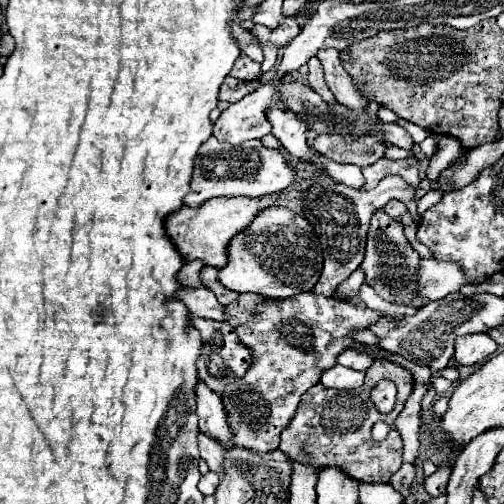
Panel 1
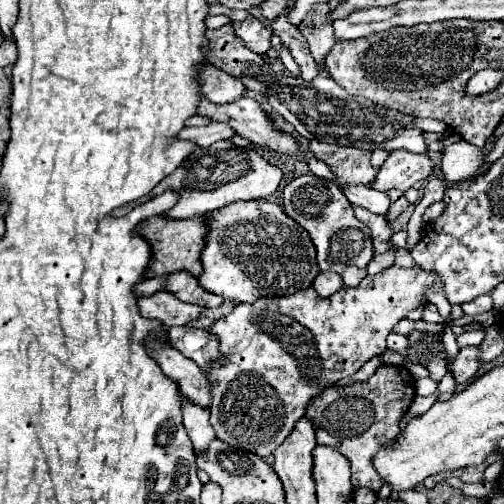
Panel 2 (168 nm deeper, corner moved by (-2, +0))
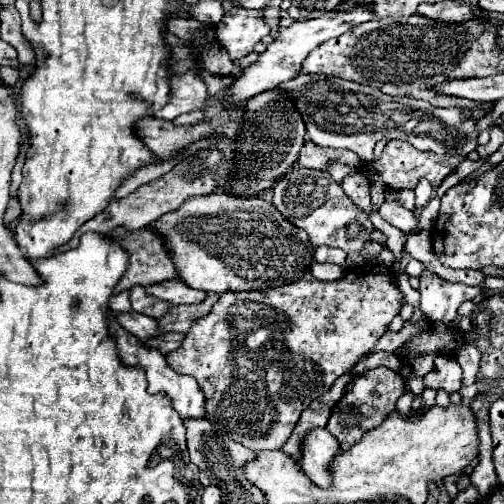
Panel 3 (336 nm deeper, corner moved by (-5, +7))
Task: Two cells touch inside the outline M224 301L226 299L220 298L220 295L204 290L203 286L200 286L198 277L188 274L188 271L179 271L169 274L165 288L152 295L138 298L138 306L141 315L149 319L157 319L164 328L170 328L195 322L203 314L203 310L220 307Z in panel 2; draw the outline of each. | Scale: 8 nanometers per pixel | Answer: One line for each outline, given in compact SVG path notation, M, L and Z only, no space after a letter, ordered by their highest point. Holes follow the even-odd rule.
M179 271L175 274L169 274L166 291L175 294L176 298L183 302L196 303L197 306L206 308L217 308L223 305L226 299L220 298L220 295L214 295L210 291L204 290L200 286L198 277L188 274L188 271Z
M165 288L149 296L138 298L139 312L149 319L157 319L164 328L187 325L203 314L204 307L176 298Z

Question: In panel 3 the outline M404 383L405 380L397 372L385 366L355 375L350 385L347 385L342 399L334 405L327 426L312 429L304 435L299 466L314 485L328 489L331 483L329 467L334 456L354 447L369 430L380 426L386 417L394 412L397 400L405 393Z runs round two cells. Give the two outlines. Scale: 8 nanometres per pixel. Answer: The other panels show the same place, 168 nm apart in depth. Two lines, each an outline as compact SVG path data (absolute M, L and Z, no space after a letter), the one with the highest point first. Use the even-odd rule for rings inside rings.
M385 366L365 371L364 374L355 375L342 399L334 405L334 409L325 427L340 443L341 451L349 450L354 444L360 442L361 438L369 430L380 426L386 417L394 412L396 402L405 393L405 380L401 376Z
M325 427L312 429L304 435L299 466L314 485L328 489L331 483L330 463L340 453L340 443Z

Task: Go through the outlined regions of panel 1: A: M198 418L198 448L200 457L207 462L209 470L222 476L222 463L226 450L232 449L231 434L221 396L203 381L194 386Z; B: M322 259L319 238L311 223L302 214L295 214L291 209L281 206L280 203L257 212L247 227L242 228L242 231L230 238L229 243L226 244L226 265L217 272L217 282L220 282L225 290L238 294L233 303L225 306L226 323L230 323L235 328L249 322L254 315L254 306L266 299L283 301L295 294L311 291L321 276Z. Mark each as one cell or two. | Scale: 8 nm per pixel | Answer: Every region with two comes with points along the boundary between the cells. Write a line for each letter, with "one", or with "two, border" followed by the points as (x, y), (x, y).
A: two, border (200, 431), (212, 438), (216, 438), (225, 450)
B: two, border (238, 294), (248, 292), (261, 294), (266, 298)

